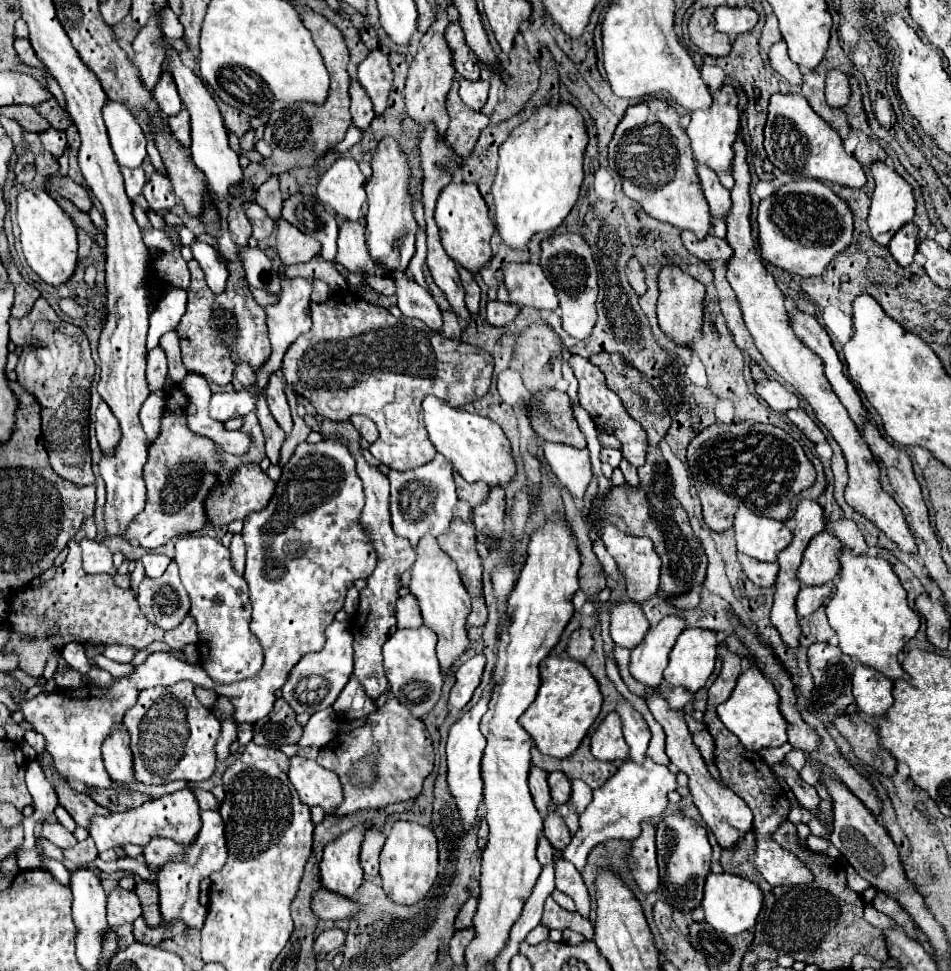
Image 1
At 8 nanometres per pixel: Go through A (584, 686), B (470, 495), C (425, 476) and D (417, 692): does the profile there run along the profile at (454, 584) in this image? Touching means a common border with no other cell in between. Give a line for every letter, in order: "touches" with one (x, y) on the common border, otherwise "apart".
A: apart
B: apart
C: touches (423, 536)
D: touches (435, 646)

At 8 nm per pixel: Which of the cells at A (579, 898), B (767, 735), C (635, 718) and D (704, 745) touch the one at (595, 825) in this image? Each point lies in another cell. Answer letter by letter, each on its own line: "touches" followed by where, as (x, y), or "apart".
A: touches (570, 862)
B: apart
C: touches (636, 761)
D: apart

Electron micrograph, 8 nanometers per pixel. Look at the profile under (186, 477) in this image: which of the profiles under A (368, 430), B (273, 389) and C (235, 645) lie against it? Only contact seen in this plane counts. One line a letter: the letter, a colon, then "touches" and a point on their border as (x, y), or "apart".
A: apart
B: apart
C: touches (184, 536)

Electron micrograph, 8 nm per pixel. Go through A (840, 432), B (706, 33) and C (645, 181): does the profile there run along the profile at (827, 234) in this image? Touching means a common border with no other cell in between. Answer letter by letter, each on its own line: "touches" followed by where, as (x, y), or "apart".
A: touches (759, 251)
B: apart
C: apart

